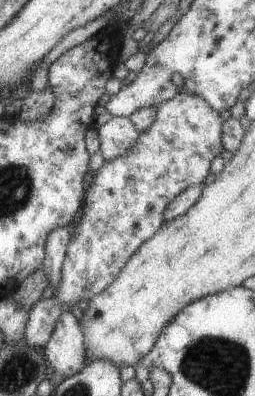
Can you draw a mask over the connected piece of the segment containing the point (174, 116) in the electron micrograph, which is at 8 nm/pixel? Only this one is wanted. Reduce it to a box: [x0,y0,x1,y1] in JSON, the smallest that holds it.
[22,93,223,349]

